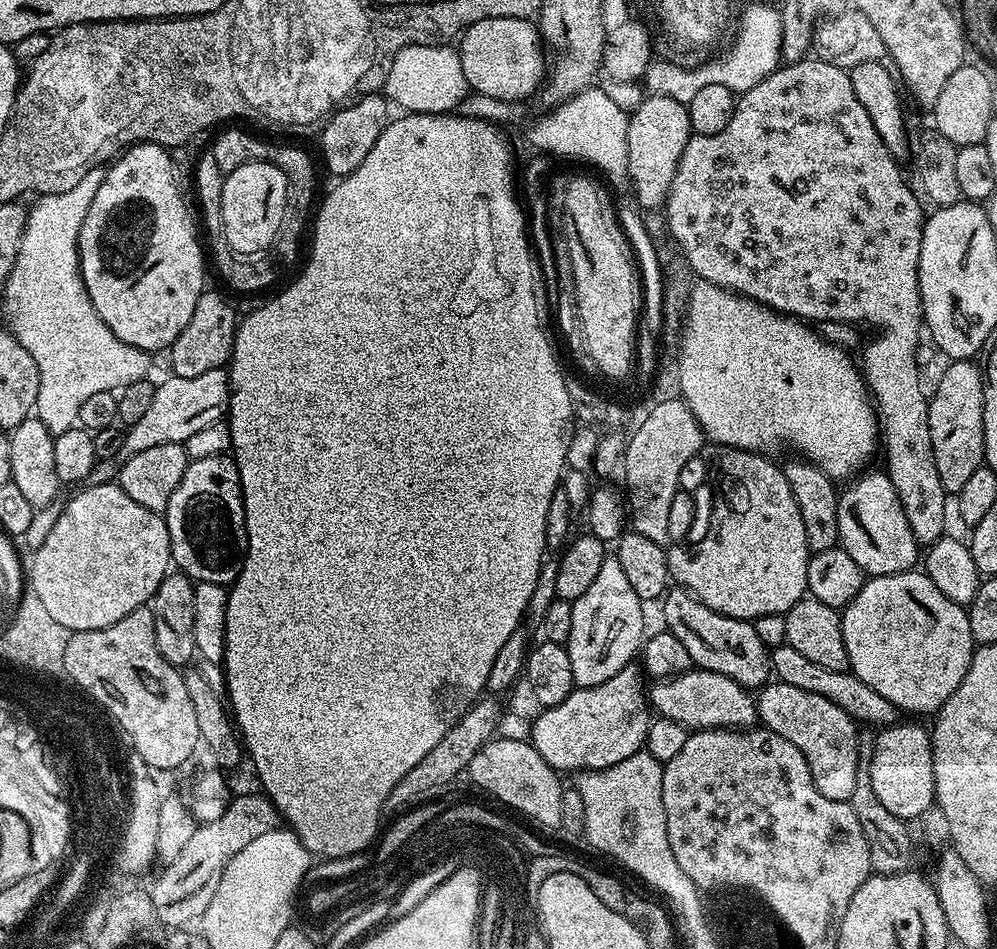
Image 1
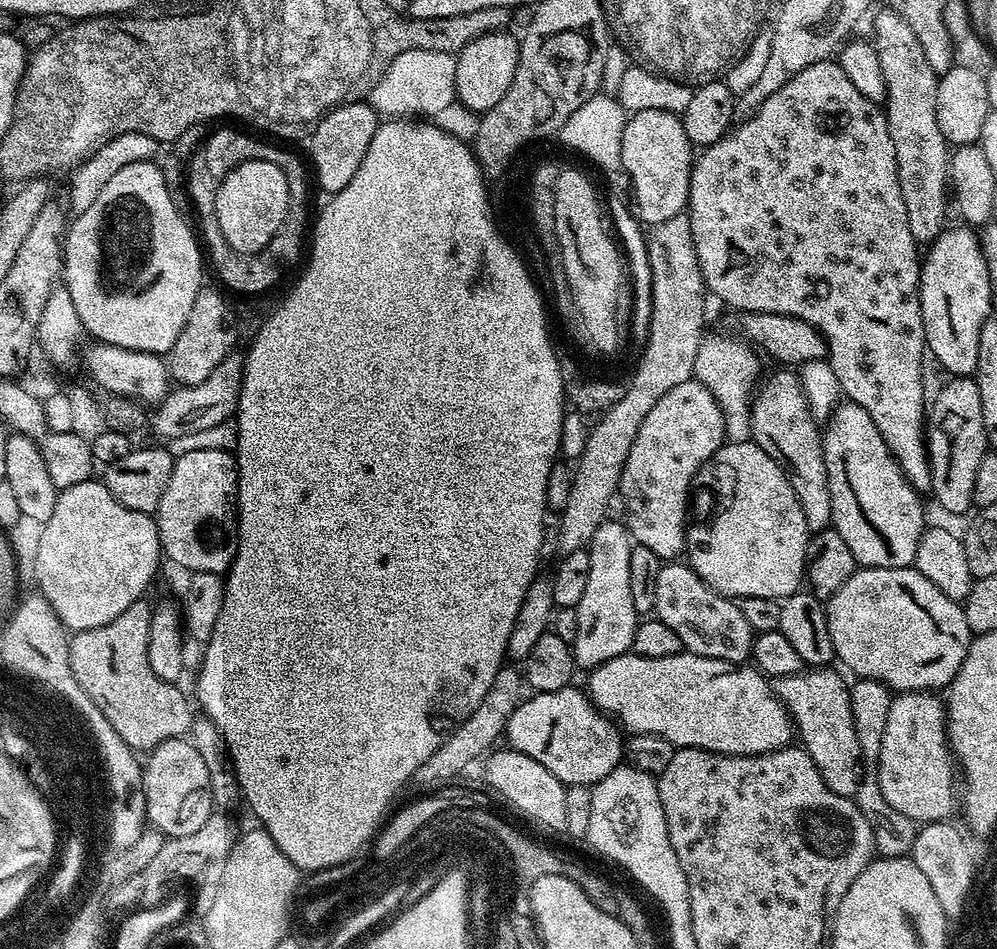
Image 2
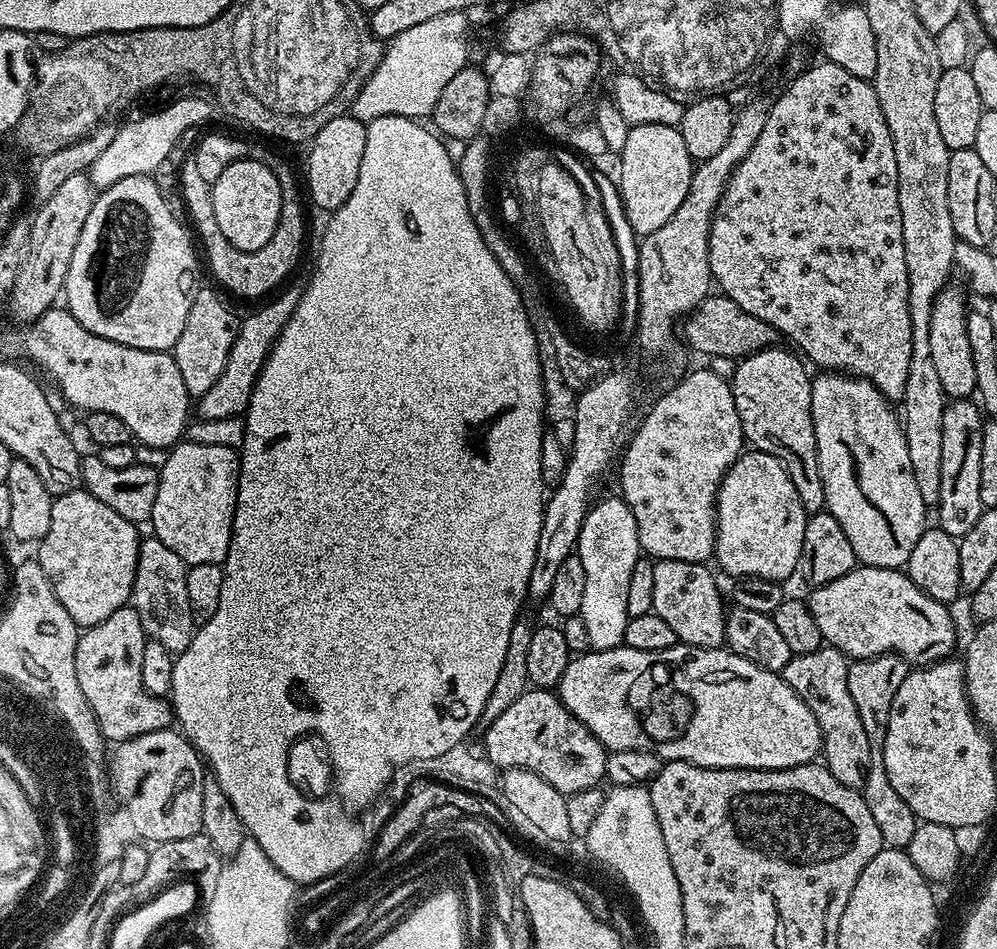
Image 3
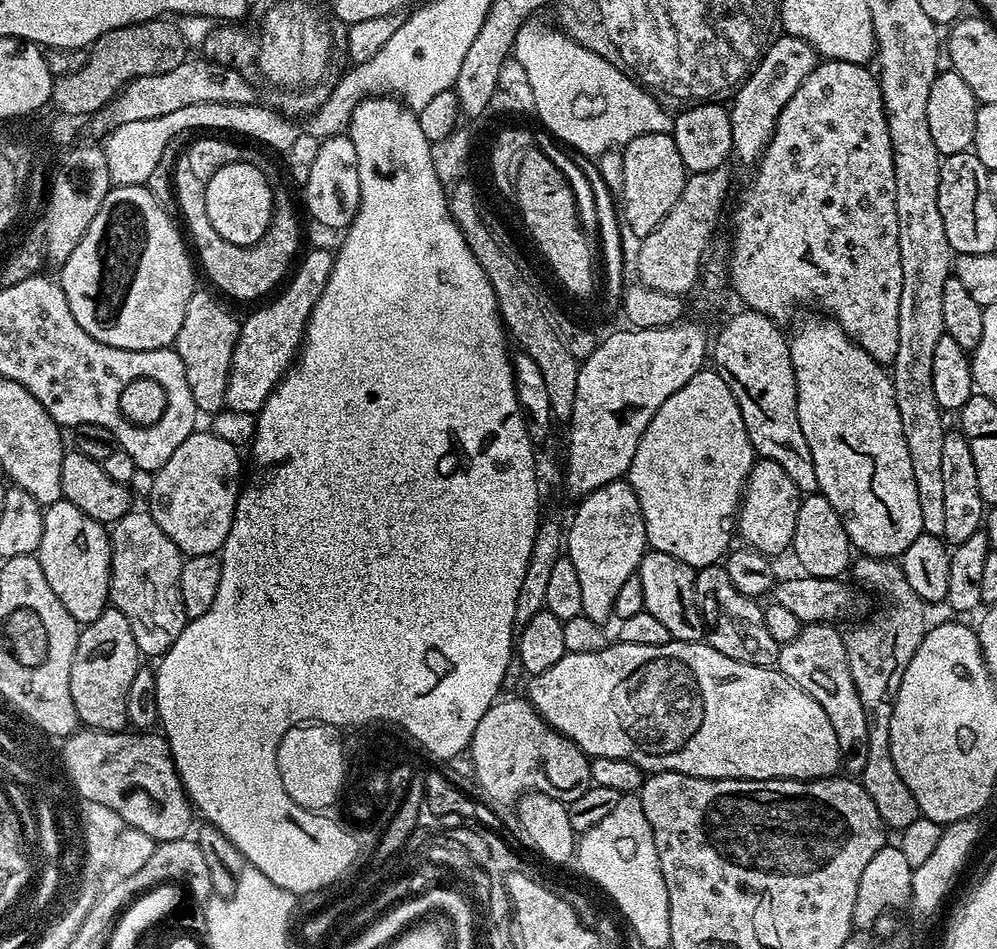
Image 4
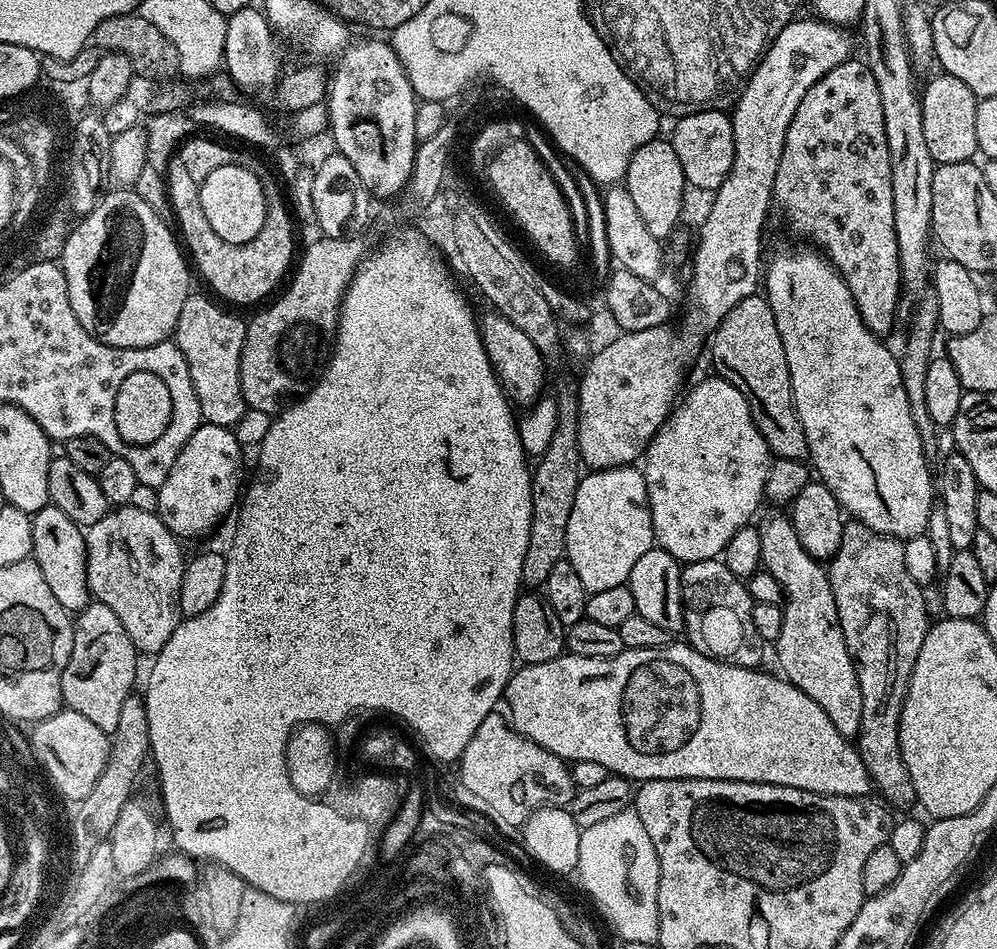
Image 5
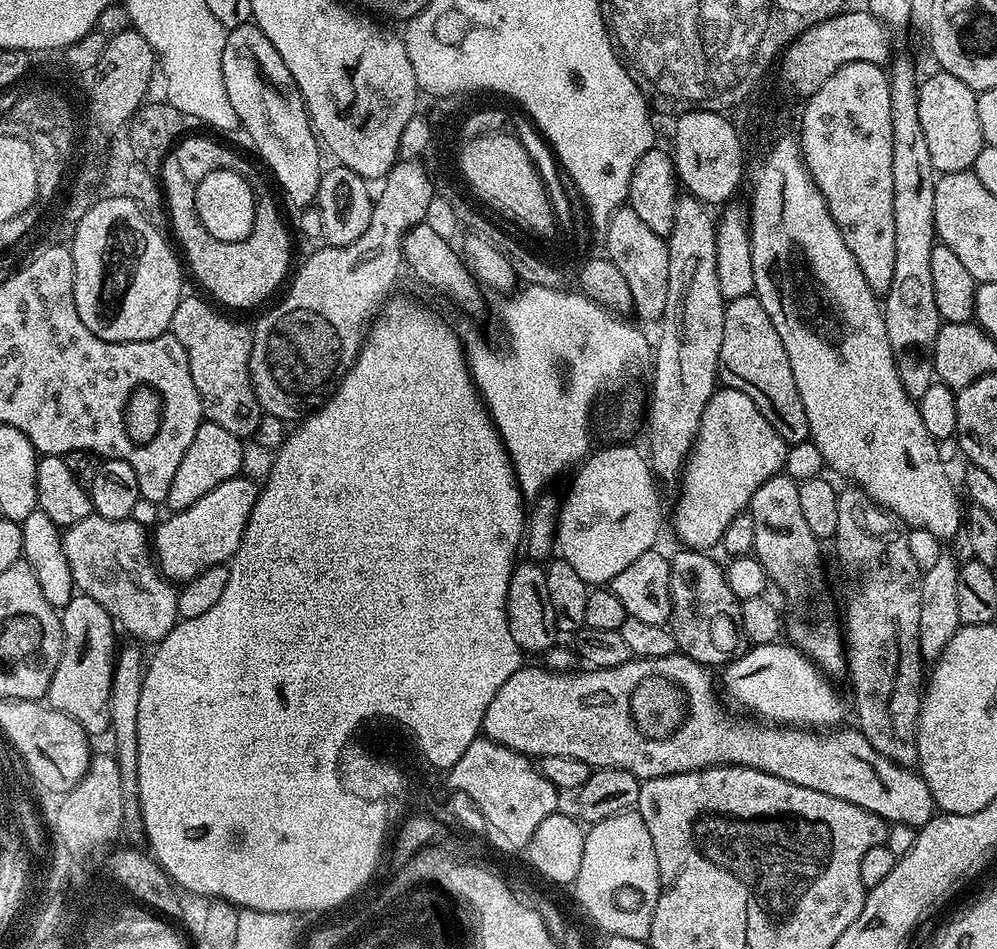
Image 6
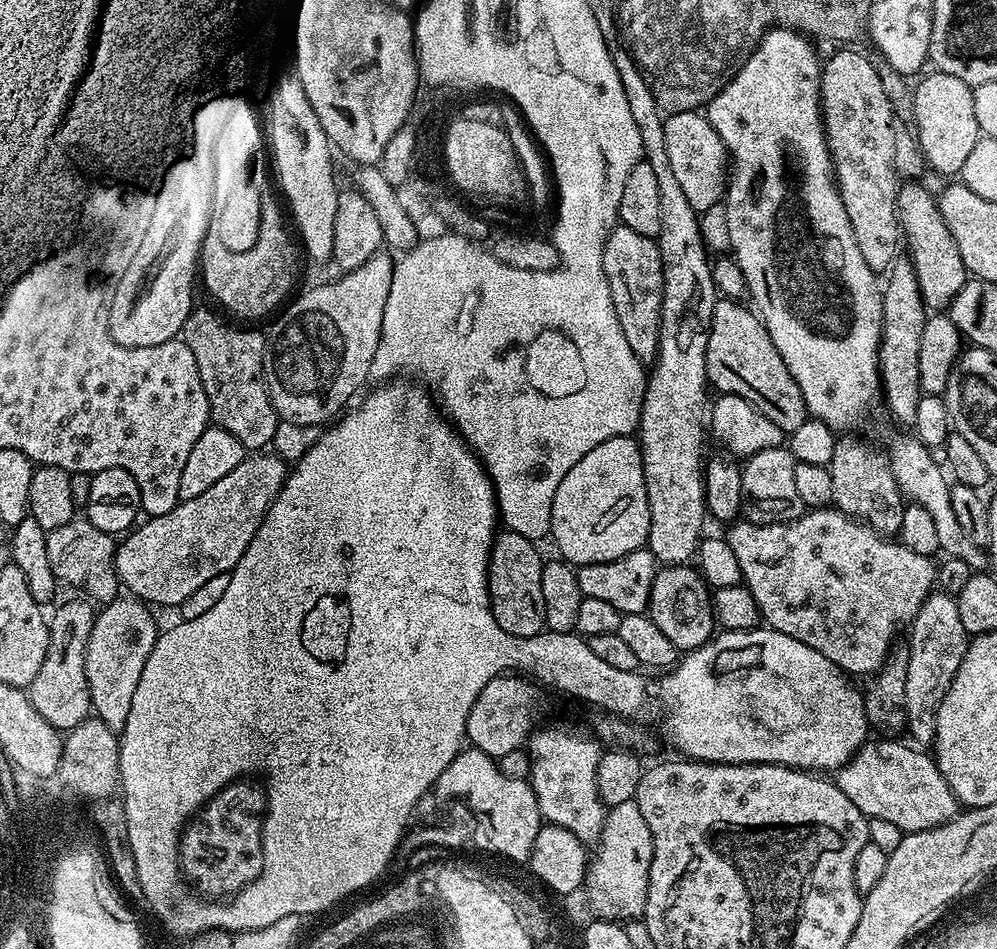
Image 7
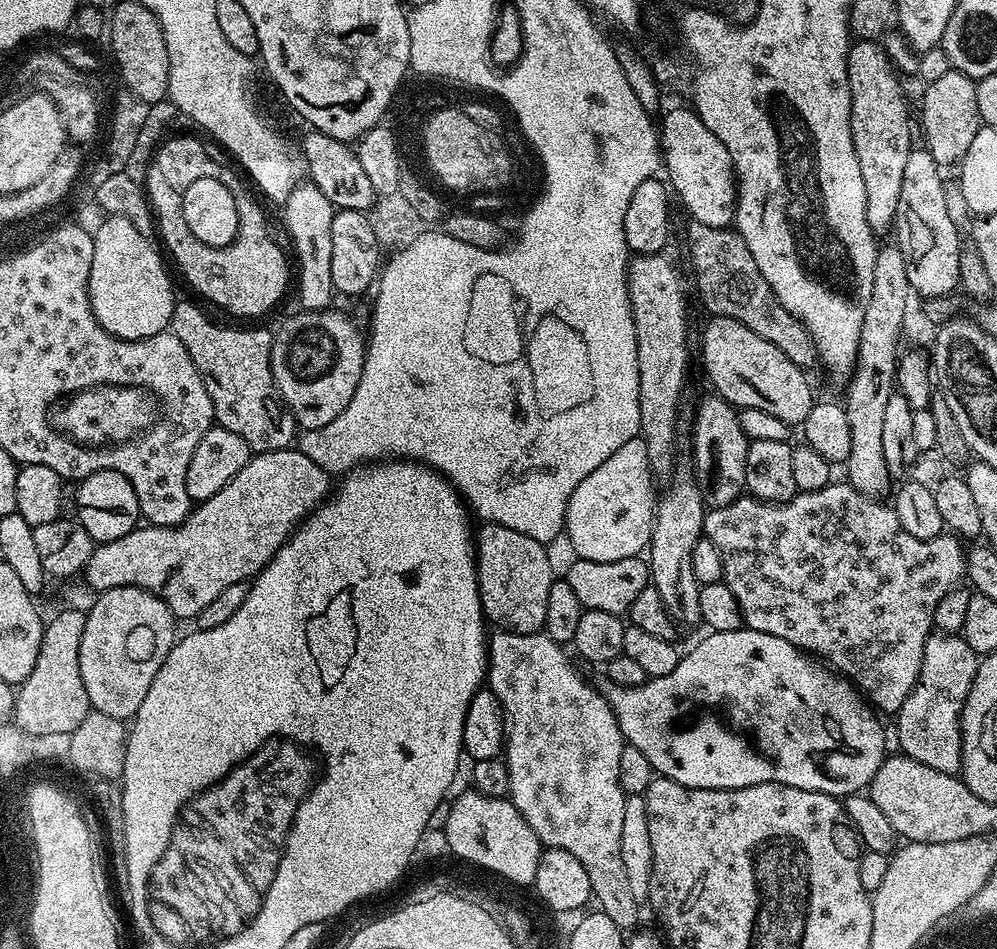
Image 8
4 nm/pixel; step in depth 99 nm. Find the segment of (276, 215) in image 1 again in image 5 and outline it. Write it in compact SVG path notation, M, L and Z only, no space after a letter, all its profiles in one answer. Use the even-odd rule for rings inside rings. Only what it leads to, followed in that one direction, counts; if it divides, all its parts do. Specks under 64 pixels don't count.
M218 166L218 170L210 170L206 178L200 181L200 197L202 198L202 210L211 228L220 238L230 243L249 243L262 229L262 222L266 217L266 198L262 194L262 182L248 168L242 166Z

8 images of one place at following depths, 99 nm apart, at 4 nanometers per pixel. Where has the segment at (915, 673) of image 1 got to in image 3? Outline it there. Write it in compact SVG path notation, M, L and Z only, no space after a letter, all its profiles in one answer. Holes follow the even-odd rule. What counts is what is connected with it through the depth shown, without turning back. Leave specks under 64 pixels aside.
M857 566L852 569L850 574L842 574L842 578L834 578L834 582L826 582L825 584L815 585L811 589L812 592L806 596L806 603L810 614L814 614L814 623L818 625L818 630L822 634L824 644L838 649L845 656L852 660L865 660L871 656L886 656L895 654L900 656L912 666L927 666L936 663L937 660L943 660L953 655L952 647L956 644L956 624L952 621L949 605L938 602L934 598L930 598L930 594L926 594L922 590L918 590L918 586L914 586L914 582L908 577L907 571L898 568L870 568L867 566Z

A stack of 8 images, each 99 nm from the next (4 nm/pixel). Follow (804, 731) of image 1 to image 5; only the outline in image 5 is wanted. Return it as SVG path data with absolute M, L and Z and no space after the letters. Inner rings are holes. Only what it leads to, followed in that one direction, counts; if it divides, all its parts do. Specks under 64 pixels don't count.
M776 510L773 516L766 517L758 524L762 542L760 563L763 571L774 574L784 599L782 634L778 634L774 641L776 660L781 668L779 671L789 684L814 698L814 702L826 710L826 718L834 722L843 736L859 737L862 690L858 686L858 674L852 655L848 652L842 626L838 622L838 606L830 590L827 567L806 554L802 542L798 542L791 519L780 512L783 511Z

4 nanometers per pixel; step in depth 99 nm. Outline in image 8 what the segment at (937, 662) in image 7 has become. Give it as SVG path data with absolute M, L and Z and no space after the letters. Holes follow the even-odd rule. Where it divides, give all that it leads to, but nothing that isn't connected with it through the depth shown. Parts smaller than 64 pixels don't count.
M932 634L922 650L922 666L916 684L906 702L895 713L900 752L930 766L953 774L959 773L962 758L960 715L972 689L978 657L960 634Z

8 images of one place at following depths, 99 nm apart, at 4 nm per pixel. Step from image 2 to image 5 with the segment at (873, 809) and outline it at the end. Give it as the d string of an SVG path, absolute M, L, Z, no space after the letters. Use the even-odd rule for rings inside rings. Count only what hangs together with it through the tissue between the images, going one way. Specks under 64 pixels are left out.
M849 519L842 530L842 542L838 542L838 550L827 565L830 590L838 606L838 622L862 690L860 757L875 791L880 791L879 795L893 809L916 804L914 782L910 782L906 762L902 762L898 726L914 662L930 627L925 589L906 570L904 545L905 541L895 536L878 534L870 526Z

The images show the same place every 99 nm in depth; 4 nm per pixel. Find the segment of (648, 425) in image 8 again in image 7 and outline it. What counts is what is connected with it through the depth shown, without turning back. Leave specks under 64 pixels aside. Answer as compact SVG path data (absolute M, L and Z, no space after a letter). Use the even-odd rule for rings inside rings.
M618 226L607 242L604 266L627 341L637 357L653 361L659 353L664 313L665 268L659 243L653 237Z

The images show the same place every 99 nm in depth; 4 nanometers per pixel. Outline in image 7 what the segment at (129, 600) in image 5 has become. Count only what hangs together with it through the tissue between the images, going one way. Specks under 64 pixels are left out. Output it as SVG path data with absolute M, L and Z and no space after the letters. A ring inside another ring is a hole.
M73 518L66 526L58 526L47 533L46 556L61 585L81 588L93 601L111 602L117 599L116 545L113 533L98 530L87 518ZM92 596L93 597L92 597ZM96 599L96 600L95 600Z

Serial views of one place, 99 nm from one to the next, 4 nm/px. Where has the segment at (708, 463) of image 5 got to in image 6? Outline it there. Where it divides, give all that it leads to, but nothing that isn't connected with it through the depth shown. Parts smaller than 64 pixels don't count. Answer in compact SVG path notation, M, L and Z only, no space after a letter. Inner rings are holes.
M717 387L710 398L706 410L702 410L702 422L698 426L696 441L688 451L688 459L684 462L684 471L678 477L680 497L676 500L676 509L672 512L672 528L679 540L687 549L707 551L721 543L726 526L747 509L754 498L754 490L762 486L771 476L779 476L785 471L788 463L789 445L766 422L762 410L754 406L746 394L737 388Z

